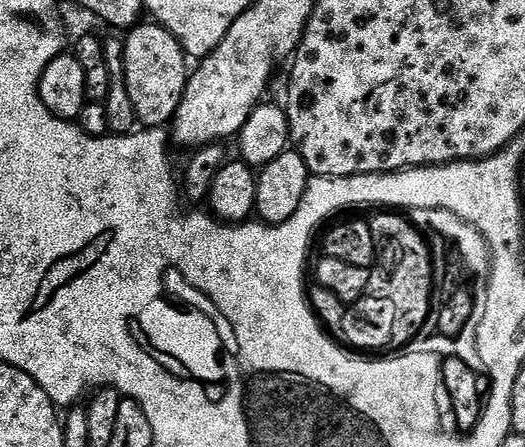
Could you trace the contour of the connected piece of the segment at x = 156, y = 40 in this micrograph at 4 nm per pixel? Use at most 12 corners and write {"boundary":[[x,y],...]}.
{"boundary":[[156,22],[128,29],[123,67],[138,125],[165,128],[191,64]]}

